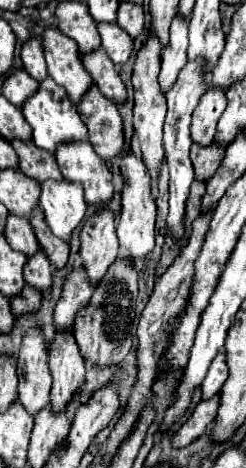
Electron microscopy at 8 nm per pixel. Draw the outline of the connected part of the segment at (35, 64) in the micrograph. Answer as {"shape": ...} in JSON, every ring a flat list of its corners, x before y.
{"shape":[[28,39,28,41,22,45,20,59,22,59,24,69,26,69,36,81,42,81,42,79,48,75,48,71,46,71,46,61,44,61,44,51,42,51,42,45,40,45,38,39]]}

